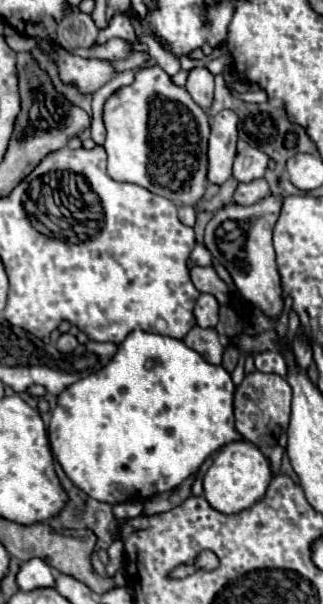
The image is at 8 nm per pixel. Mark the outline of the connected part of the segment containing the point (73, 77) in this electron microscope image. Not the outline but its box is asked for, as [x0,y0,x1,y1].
[55,49,113,93]

